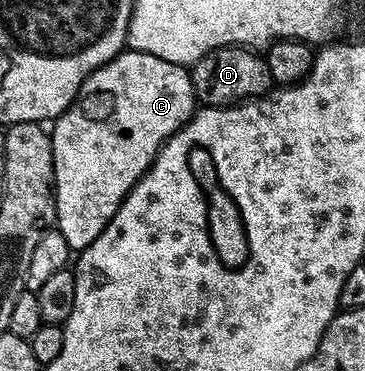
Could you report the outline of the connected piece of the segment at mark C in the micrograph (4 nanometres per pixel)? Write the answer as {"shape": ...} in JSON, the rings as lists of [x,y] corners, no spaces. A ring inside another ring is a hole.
{"shape":[[[123,50],[116,58],[88,74],[70,109],[53,121],[50,138],[54,151],[56,228],[64,234],[64,242],[68,242],[71,250],[86,248],[102,233],[132,186],[150,169],[166,139],[179,132],[195,111],[189,71],[181,64],[156,58],[156,54]]]}

